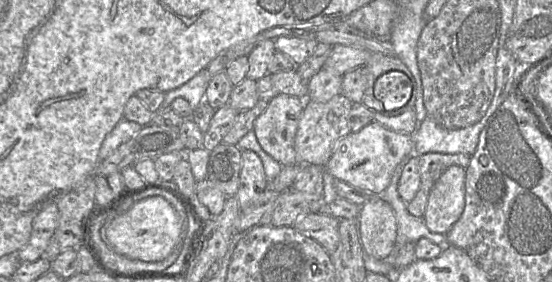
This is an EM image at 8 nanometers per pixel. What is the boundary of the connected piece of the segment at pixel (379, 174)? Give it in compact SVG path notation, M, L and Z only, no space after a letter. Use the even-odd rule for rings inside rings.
M372 121L357 132L350 132L339 140L324 171L336 180L373 193L383 192L390 184L395 168L414 154L410 135L396 132Z

